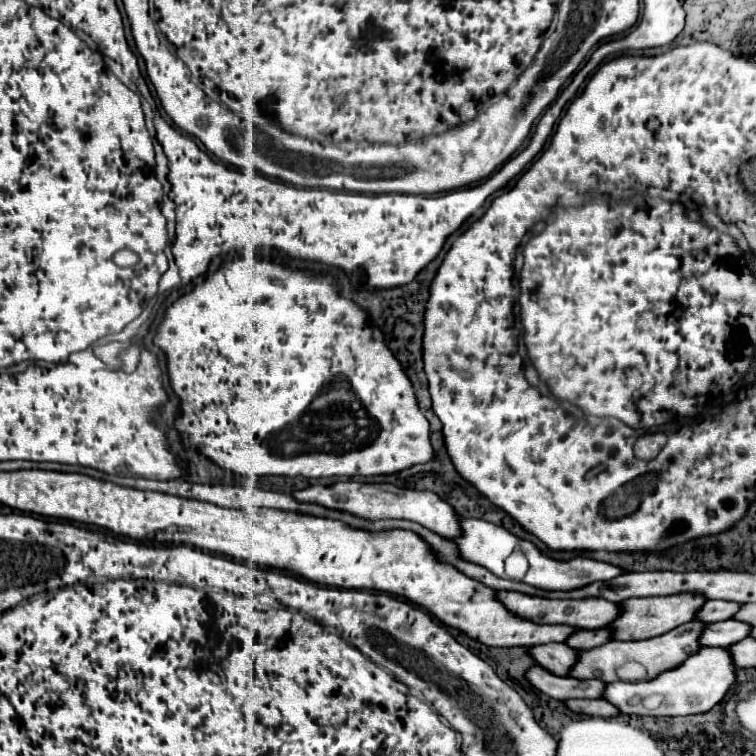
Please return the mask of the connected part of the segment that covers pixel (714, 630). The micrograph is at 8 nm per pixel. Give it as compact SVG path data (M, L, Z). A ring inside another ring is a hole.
M722 620L722 622L714 622L714 624L708 624L702 638L700 638L700 644L702 646L732 646L744 638L750 636L750 626L748 622L740 622L740 620Z

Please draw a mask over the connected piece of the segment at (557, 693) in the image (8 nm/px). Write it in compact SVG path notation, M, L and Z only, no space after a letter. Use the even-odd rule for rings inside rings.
M532 666L526 672L526 678L536 686L540 692L548 694L556 700L570 700L570 698L602 698L606 684L602 680L578 680L572 676L556 676L542 666Z

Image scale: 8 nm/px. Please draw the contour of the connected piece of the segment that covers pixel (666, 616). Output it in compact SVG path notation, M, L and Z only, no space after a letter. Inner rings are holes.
M674 594L668 598L630 598L624 600L624 614L612 624L614 638L618 640L646 640L660 634L670 632L672 628L690 622L696 618L696 610L706 602L706 598L700 598L700 594Z

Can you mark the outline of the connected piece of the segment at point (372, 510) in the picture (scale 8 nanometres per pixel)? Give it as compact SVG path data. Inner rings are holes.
M336 482L332 486L310 486L304 490L296 490L292 494L298 502L314 502L322 504L326 508L338 508L346 510L354 516L368 518L368 520L380 520L380 518L404 518L418 522L434 532L438 532L444 538L458 538L462 534L460 518L456 510L442 500L438 494L430 490L410 490L410 488L398 488L394 484L366 484L366 482Z

